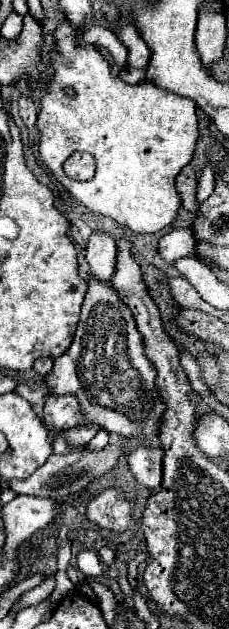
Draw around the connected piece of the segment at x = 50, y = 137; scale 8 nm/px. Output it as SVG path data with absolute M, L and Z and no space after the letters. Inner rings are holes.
M61 22L59 28L55 30L55 48L53 48L53 52L51 52L51 58L53 58L53 62L55 62L55 64L53 64L53 66L55 66L55 74L53 74L53 78L51 78L51 82L49 82L49 88L47 88L45 96L41 98L41 112L39 112L39 118L37 118L37 128L39 128L39 132L41 132L41 142L39 142L41 158L43 158L43 162L49 166L49 170L57 176L57 180L59 180L83 206L87 206L89 210L99 212L99 214L103 214L103 216L109 216L109 218L117 220L119 224L125 224L125 226L131 228L133 232L139 232L139 234L155 234L155 232L163 230L163 228L171 226L173 220L177 218L177 210L181 208L181 200L179 200L179 194L177 194L177 190L175 190L175 176L179 174L179 170L181 170L183 166L187 166L187 164L191 162L191 156L193 156L193 152L195 152L195 142L197 142L195 102L193 102L191 98L183 98L183 96L179 96L179 94L171 94L171 92L167 92L167 90L163 90L163 88L157 88L155 84L147 82L147 80L143 80L143 82L139 82L139 84L133 84L133 86L131 86L131 84L125 84L119 76L113 76L113 74L111 74L109 62L97 52L97 48L93 48L93 46L83 46L83 48L81 48L81 46L75 46L73 36L75 36L75 30L73 30L73 26L71 26L69 22ZM65 86L71 86L71 88L75 90L75 96L73 96L73 98L67 98L67 96L63 94L63 88L65 88ZM73 152L89 152L89 154L95 158L97 170L95 170L95 176L93 176L91 180L87 180L87 182L77 182L77 180L67 178L67 174L63 172L63 162L65 162Z

